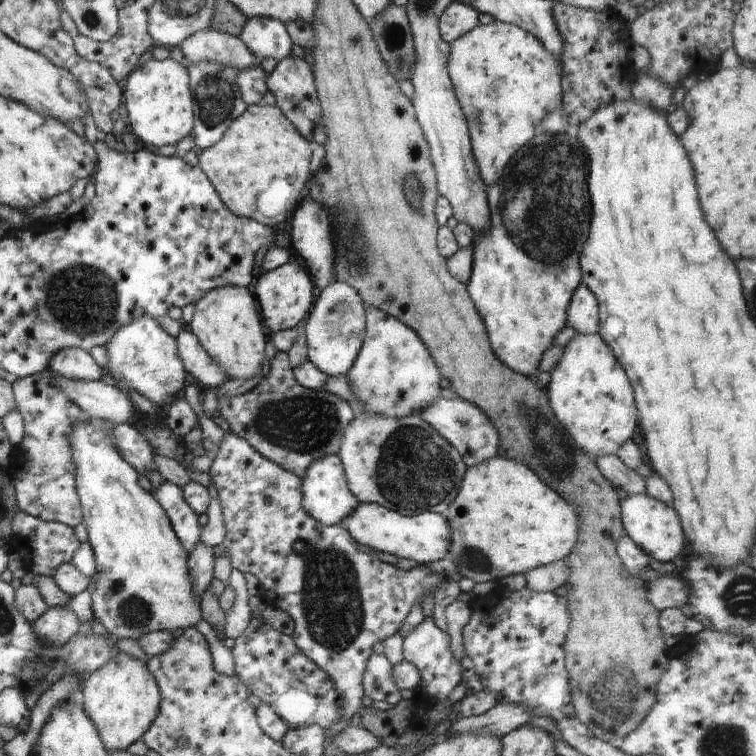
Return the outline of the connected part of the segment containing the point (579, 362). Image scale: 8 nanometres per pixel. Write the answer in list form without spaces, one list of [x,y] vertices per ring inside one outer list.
[[[574,333],[571,341],[564,346],[558,364],[552,369],[546,389],[552,416],[567,430],[568,437],[576,448],[594,455],[595,458],[615,454],[622,444],[631,438],[634,428],[639,424],[630,380],[626,378],[622,365],[598,333]]]

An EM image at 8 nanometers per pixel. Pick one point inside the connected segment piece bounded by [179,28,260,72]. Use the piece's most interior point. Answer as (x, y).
(213, 46)

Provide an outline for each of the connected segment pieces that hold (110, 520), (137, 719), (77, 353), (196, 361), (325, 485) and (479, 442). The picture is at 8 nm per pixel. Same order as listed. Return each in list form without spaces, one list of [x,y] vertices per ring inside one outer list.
[[[87,418],[86,421],[79,423],[71,435],[71,445],[73,446],[73,461],[77,468],[77,490],[84,510],[83,523],[87,526],[87,541],[92,545],[95,558],[95,573],[89,578],[87,590],[92,598],[93,616],[96,617],[109,632],[113,639],[132,639],[138,640],[142,635],[152,631],[168,631],[178,635],[182,630],[192,628],[202,619],[199,592],[195,589],[189,573],[189,555],[187,550],[178,540],[177,534],[172,528],[166,511],[158,504],[154,495],[145,491],[138,485],[139,473],[137,470],[122,458],[122,454],[117,451],[113,443],[113,434],[111,430],[115,424],[104,419]]]
[[[118,651],[115,657],[112,657],[104,666],[86,678],[79,698],[87,714],[98,727],[101,740],[110,747],[111,752],[126,750],[133,742],[140,740],[158,716],[159,704],[161,703],[158,683],[148,670],[147,663],[142,662],[142,659],[126,654],[124,651]]]
[[[62,349],[51,359],[48,369],[71,381],[100,381],[105,376],[93,355],[82,349]]]
[[[185,327],[175,338],[177,351],[186,372],[196,377],[198,382],[203,382],[210,388],[218,388],[228,376],[223,372],[222,367],[216,364],[199,343],[198,337]]]
[[[330,455],[309,466],[301,478],[303,509],[324,526],[341,525],[357,508],[359,500],[352,494],[346,482],[345,470],[339,455]]]
[[[458,397],[441,398],[418,414],[422,420],[430,423],[436,432],[446,439],[460,454],[467,467],[476,466],[498,455],[499,434],[488,415],[480,407]]]

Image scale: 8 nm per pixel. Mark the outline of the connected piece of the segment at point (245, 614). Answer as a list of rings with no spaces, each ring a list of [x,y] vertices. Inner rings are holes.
[[[232,569],[227,583],[234,589],[234,604],[226,612],[224,630],[227,638],[236,640],[246,630],[251,616],[251,609],[248,604],[249,595],[244,579],[244,573]]]

